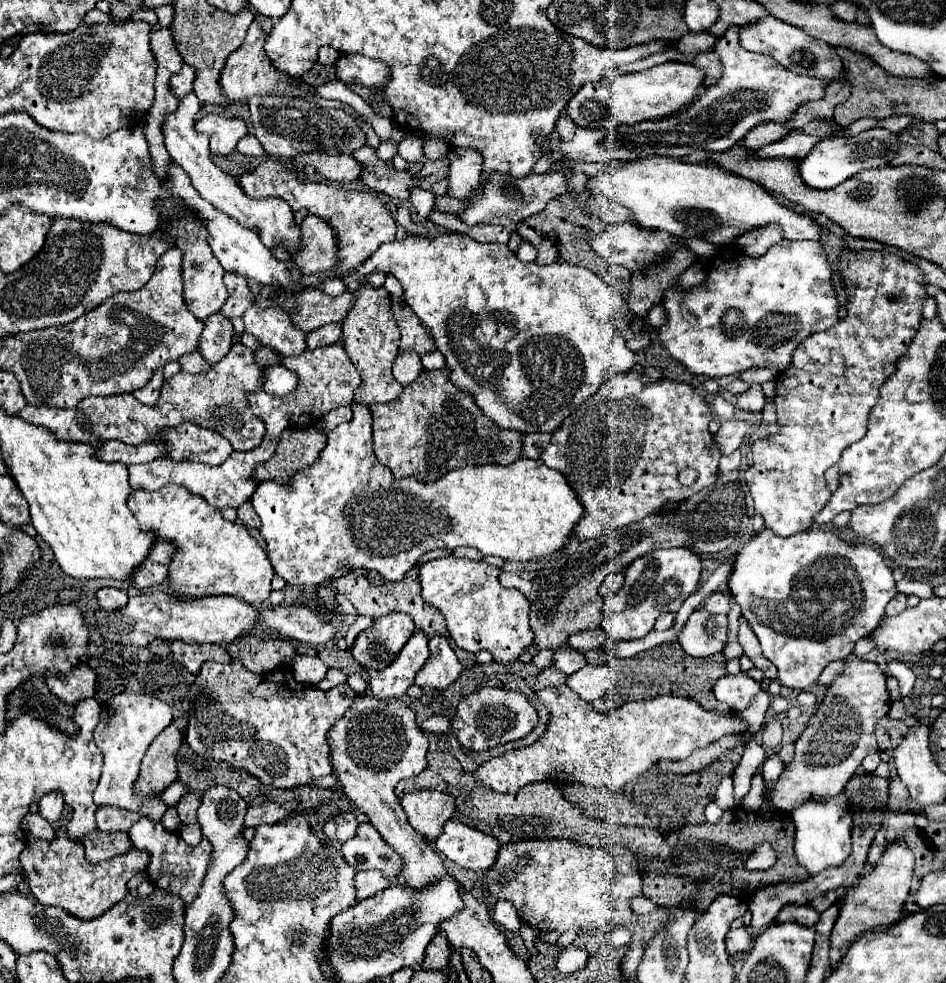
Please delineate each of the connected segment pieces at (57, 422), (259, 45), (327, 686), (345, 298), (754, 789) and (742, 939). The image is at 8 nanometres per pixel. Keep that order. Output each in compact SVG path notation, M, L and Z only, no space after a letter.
M27 404L19 416L25 422L43 426L51 432L55 432L55 438L61 438L63 442L69 440L87 440L87 442L99 442L95 436L87 434L83 426L77 424L77 412L75 410L61 410L61 408L49 408L49 406L35 406Z
M253 22L247 30L247 36L243 40L243 44L239 46L239 50L235 50L223 70L221 70L221 78L219 78L219 84L221 84L221 90L223 94L229 98L229 102L243 102L251 96L263 96L263 94L275 94L275 96L291 96L291 98L297 98L297 96L313 96L311 90L301 90L297 82L291 82L287 78L287 74L281 74L267 58L265 50L263 50L263 44L265 44L265 34L261 32L261 28Z
M329 668L329 672L323 678L323 682L319 682L319 688L321 690L331 690L337 684L343 684L343 682L347 682L347 674L341 672L341 670L337 670L337 668Z
M263 286L263 292L257 298L259 306L283 306L291 316L293 324L303 332L317 330L325 324L343 322L347 312L353 306L353 292L345 290L341 296L331 298L321 290L305 290L303 294L283 294L281 288Z
M755 774L755 776L753 776L751 790L749 790L749 794L743 798L743 806L749 808L749 810L759 810L759 806L761 806L761 802L763 802L761 790L763 790L763 780L761 780L759 774Z
M745 926L727 932L727 952L729 954L749 952L749 950L751 950L751 936L749 936Z

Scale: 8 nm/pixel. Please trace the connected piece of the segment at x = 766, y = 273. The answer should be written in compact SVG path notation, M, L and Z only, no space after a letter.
M783 240L765 256L751 258L737 250L727 250L717 254L715 266L707 280L695 288L681 288L673 282L663 292L663 308L667 312L667 322L659 328L661 344L687 366L693 374L703 374L709 378L721 378L739 374L749 368L775 368L779 372L787 370L793 358L793 350L811 334L829 330L839 322L839 302L833 286L833 268L827 262L827 252L819 242L791 242Z

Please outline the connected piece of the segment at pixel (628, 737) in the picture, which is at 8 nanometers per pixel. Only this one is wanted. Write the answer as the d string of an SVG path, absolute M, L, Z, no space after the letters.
M565 684L541 690L539 698L551 710L549 728L543 738L527 748L509 750L499 758L491 758L475 772L495 792L519 790L537 781L551 782L555 787L563 784L575 788L579 784L568 780L621 790L661 760L687 758L693 750L705 748L723 734L745 734L747 728L739 714L707 712L689 698L659 696L645 702L627 702L609 714L591 710L591 704L583 702Z

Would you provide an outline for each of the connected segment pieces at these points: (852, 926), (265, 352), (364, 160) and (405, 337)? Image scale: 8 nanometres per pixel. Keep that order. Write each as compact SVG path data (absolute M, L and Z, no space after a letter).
M897 838L887 846L883 852L883 858L873 866L871 872L863 874L855 886L847 888L847 894L843 896L839 904L839 916L831 932L831 946L833 948L845 948L849 946L859 934L879 928L879 926L891 926L897 920L901 920L903 904L911 890L911 878L913 878L913 852L907 848L903 838Z
M263 346L261 350L255 352L255 362L261 366L261 368L267 368L267 366L273 366L273 364L281 364L279 356L275 354L273 348L269 346Z
M363 146L361 150L355 150L355 160L363 164L361 180L375 192L387 194L391 198L399 198L403 202L409 200L409 188L415 186L409 170L397 170L393 162L385 162L377 156L375 148Z
M395 298L393 302L393 316L401 330L401 350L413 350L417 354L427 354L435 350L431 334L421 326L419 318L401 298Z

